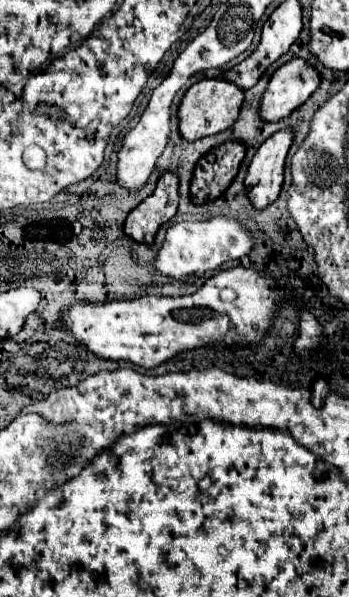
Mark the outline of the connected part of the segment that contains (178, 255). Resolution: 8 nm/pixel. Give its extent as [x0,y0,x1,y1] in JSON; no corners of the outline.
[153,217,253,283]

